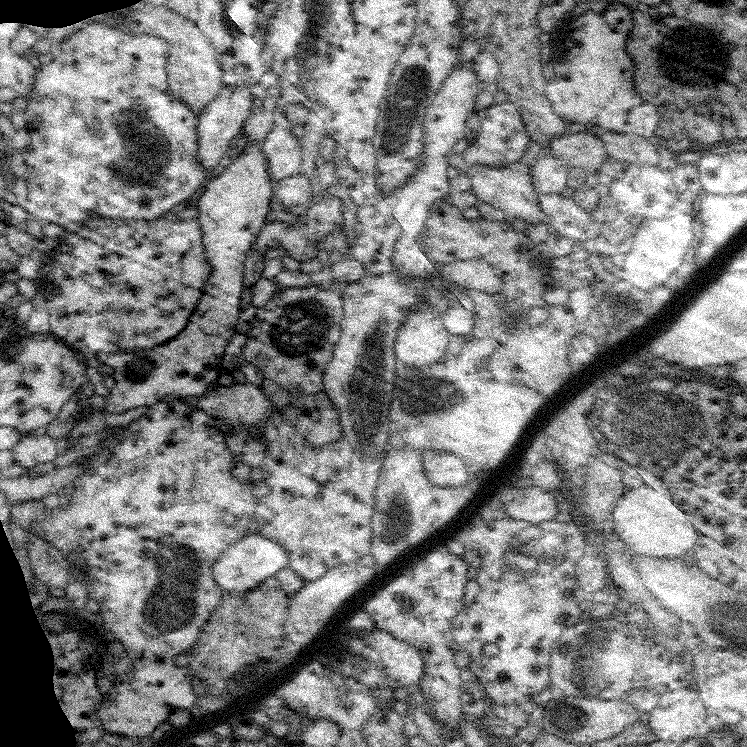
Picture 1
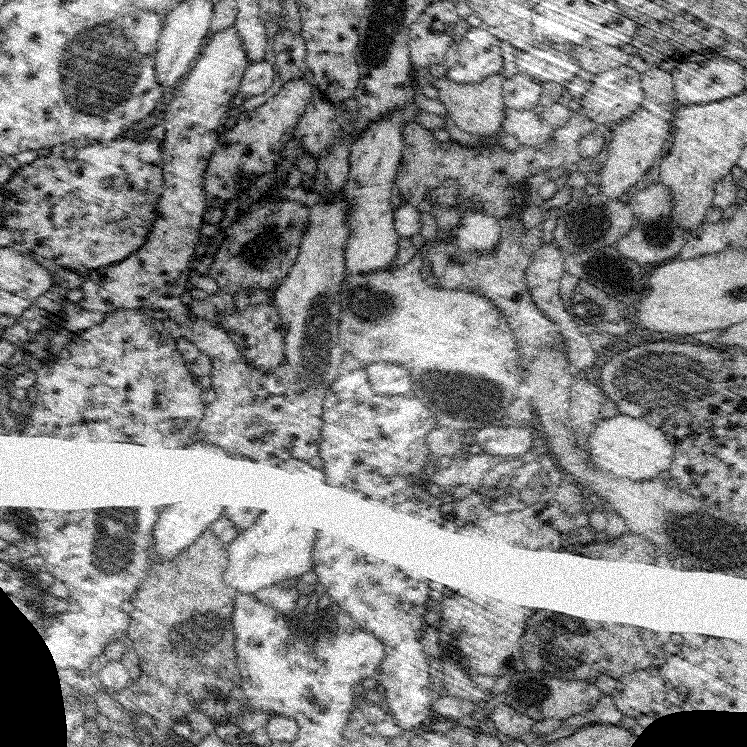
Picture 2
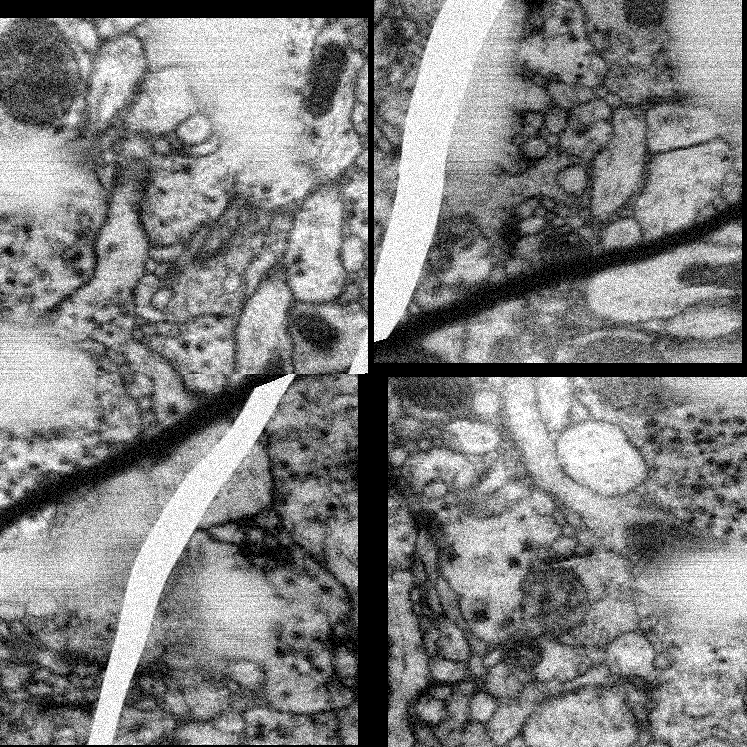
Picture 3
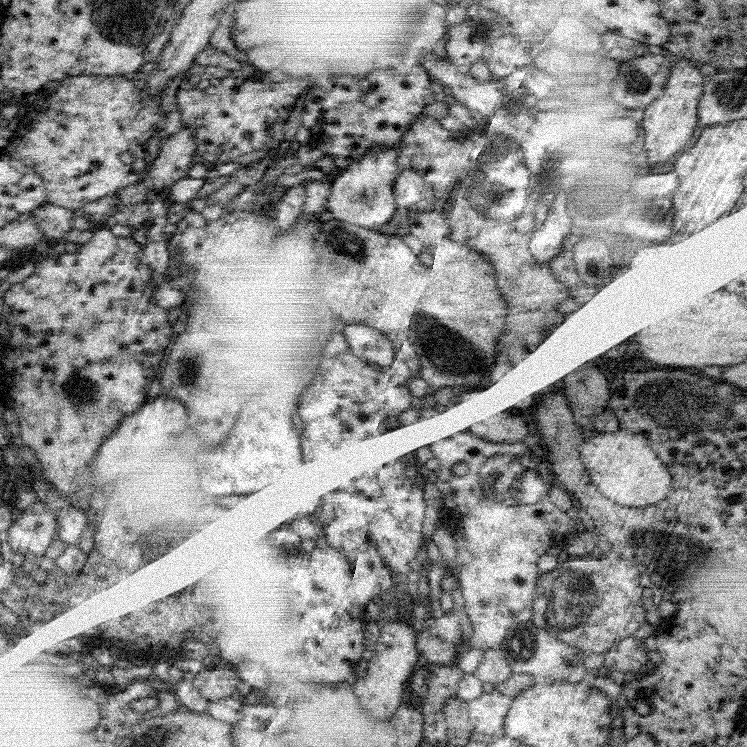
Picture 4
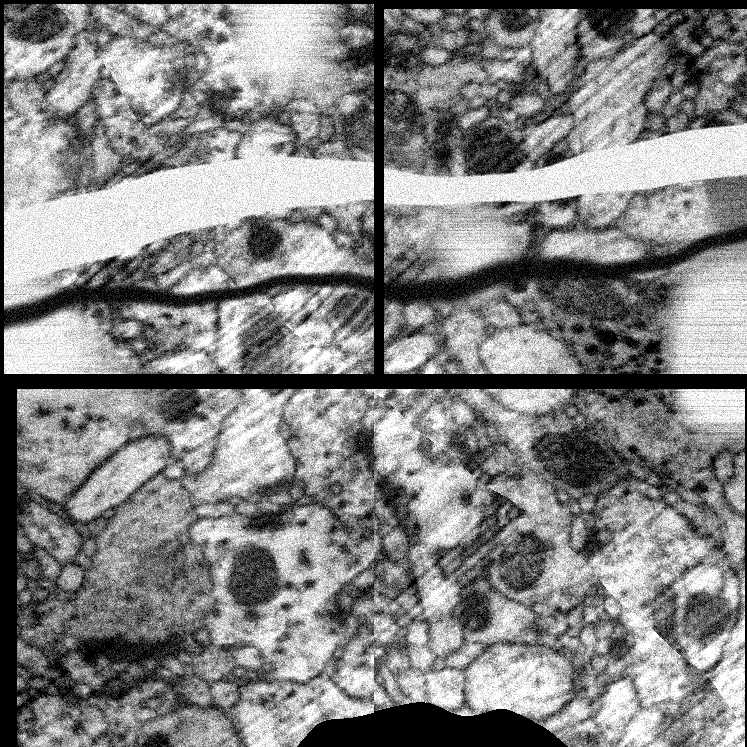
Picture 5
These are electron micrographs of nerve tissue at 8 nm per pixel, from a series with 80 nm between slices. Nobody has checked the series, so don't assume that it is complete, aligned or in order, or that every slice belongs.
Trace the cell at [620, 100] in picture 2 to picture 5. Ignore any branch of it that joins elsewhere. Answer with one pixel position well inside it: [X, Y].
[515, 14]

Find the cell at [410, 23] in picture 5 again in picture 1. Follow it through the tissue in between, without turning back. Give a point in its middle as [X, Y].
[566, 217]

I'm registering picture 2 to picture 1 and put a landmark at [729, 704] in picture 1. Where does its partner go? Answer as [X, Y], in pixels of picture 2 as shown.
[692, 681]

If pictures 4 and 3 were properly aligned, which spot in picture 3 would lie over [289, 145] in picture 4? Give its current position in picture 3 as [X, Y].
[231, 226]

